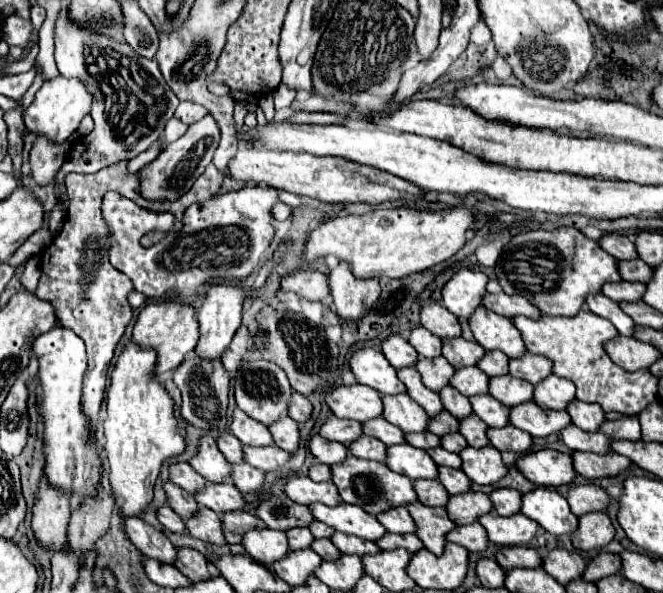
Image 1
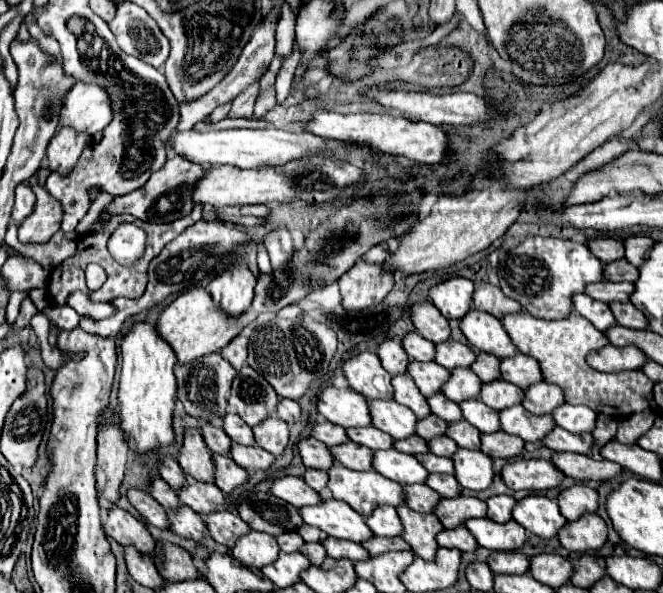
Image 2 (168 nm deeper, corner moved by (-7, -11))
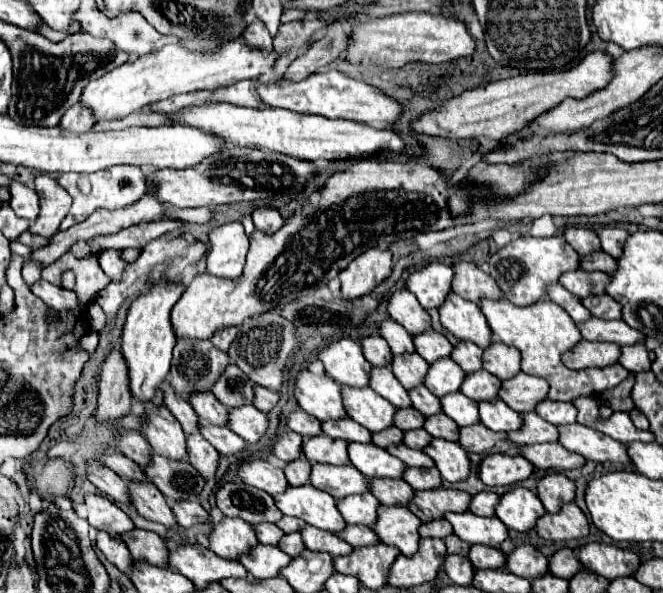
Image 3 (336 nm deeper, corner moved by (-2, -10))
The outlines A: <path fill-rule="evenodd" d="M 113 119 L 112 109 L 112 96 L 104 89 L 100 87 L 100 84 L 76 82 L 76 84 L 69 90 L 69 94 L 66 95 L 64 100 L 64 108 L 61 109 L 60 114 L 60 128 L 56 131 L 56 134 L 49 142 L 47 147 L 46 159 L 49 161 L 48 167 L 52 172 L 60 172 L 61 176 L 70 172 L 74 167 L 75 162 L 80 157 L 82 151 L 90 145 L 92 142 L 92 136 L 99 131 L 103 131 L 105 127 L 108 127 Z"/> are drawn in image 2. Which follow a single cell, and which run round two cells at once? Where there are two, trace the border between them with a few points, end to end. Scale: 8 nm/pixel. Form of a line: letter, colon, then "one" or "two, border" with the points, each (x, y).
A: two, border (60, 126), (73, 126), (77, 130), (86, 131), (91, 136)

